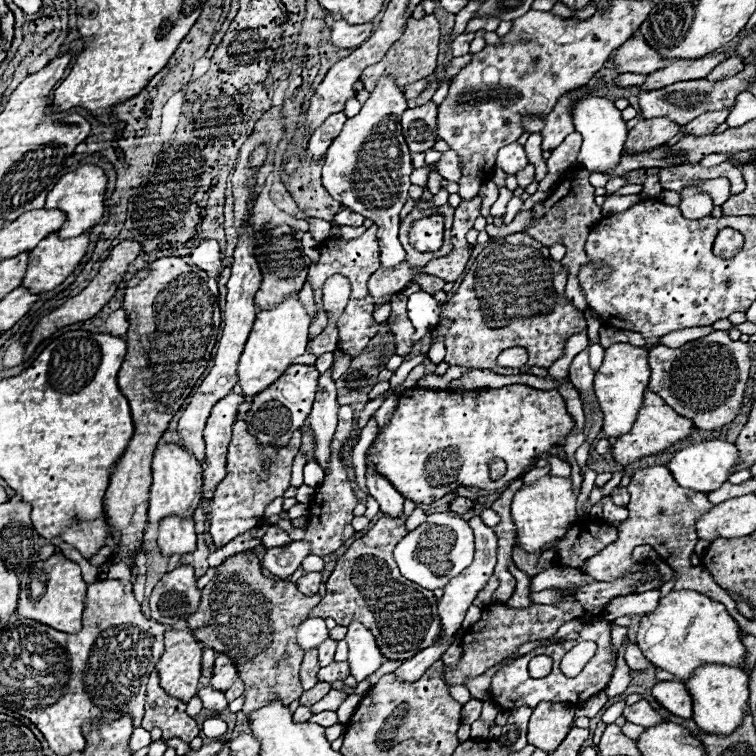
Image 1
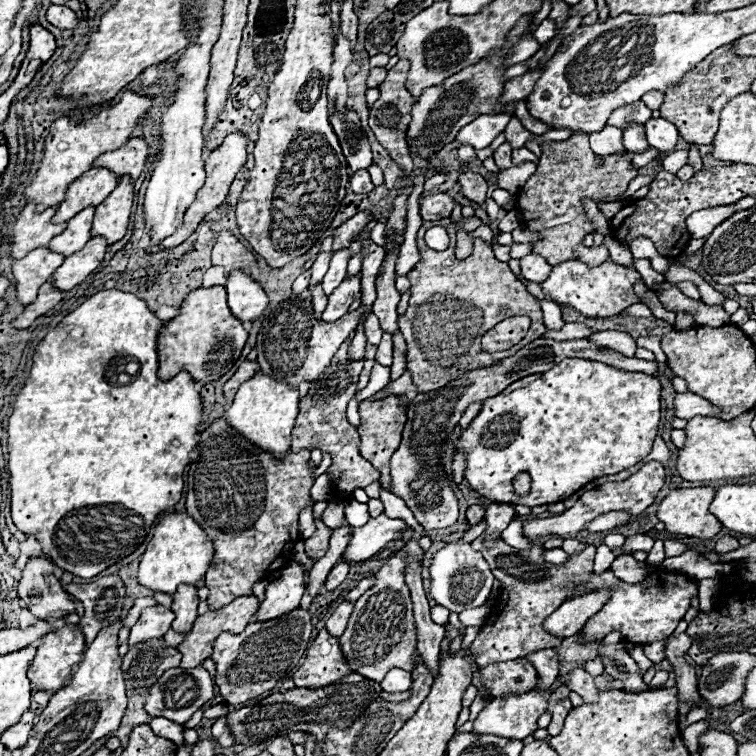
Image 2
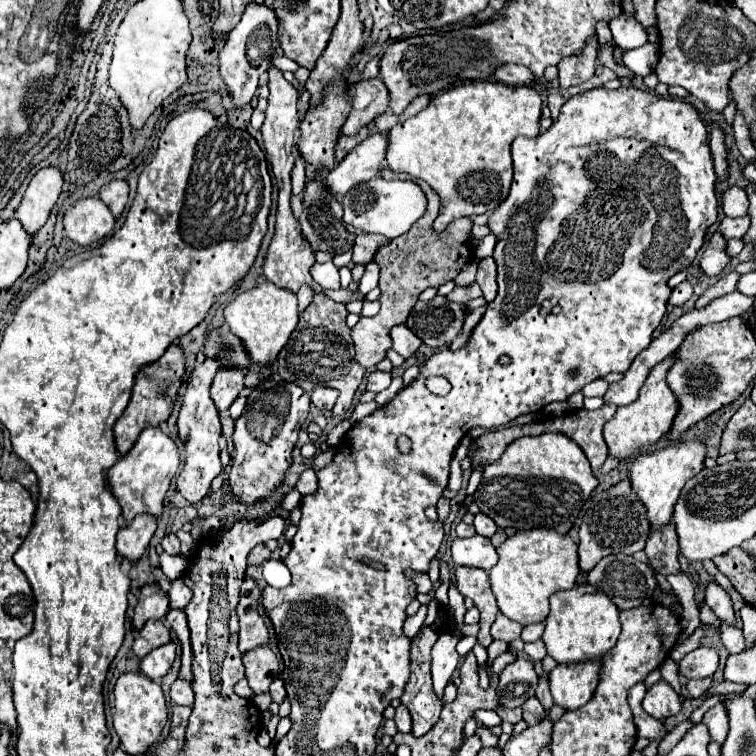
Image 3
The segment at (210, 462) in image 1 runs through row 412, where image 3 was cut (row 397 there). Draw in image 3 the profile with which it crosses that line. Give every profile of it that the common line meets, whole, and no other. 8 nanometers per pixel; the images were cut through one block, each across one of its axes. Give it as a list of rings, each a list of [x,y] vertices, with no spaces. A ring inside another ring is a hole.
[[[228,368],[228,370],[220,370],[212,382],[210,388],[210,396],[218,408],[218,412],[228,410],[228,406],[236,400],[238,392],[242,390],[242,382],[244,382],[244,374],[240,370]]]

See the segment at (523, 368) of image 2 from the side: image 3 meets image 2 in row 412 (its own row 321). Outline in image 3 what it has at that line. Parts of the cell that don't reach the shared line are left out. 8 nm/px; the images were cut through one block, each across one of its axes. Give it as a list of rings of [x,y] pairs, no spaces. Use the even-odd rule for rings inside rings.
[[[436,296],[430,302],[418,300],[408,316],[406,326],[428,346],[442,348],[460,334],[466,306],[450,302],[446,296]]]

